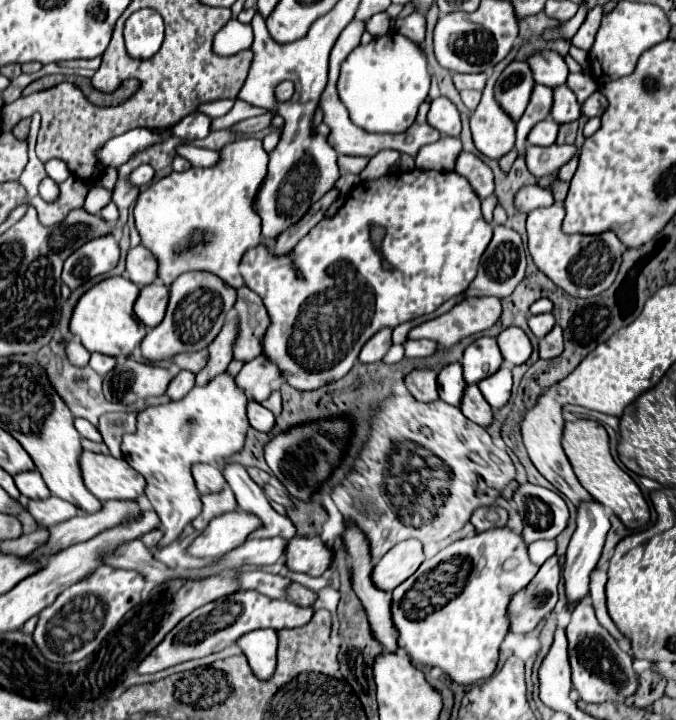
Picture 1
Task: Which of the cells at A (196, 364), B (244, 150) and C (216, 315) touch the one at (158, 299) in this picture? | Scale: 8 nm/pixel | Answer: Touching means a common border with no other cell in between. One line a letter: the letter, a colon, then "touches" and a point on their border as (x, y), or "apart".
A: apart
B: touches (162, 284)
C: touches (164, 311)

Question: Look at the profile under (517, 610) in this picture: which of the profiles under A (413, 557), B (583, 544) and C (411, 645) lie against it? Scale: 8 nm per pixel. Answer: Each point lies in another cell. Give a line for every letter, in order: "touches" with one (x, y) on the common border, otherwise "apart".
A: apart
B: touches (560, 573)
C: touches (515, 593)

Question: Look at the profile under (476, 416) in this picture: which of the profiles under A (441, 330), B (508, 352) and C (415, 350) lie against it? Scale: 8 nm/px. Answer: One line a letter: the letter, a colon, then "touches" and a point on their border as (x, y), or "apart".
A: apart
B: apart
C: apart

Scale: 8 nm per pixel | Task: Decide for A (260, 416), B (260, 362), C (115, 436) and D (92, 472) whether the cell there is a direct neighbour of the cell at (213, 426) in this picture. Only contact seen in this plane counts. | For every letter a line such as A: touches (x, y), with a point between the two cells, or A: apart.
A: touches (246, 414)
B: touches (242, 388)
C: touches (128, 433)
D: touches (137, 471)

